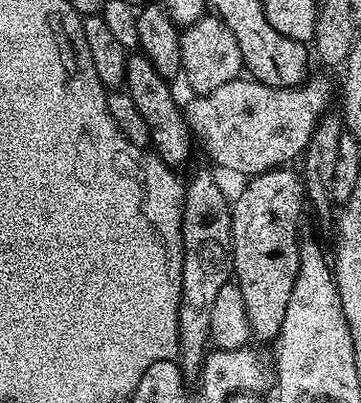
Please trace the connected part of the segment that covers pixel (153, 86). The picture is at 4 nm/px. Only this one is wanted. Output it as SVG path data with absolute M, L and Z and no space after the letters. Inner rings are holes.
M143 54L129 55L128 61L126 62L124 84L126 85L128 96L134 98L134 106L138 106L138 114L142 114L142 122L146 122L148 138L156 155L160 156L171 168L179 169L181 167L180 164L186 163L192 156L194 137L188 129L187 122L184 121L181 105L179 103L176 105L176 96L172 93L173 85L169 81L164 80L162 74L158 74L158 70L154 70L154 62L150 62L150 58L146 58Z

